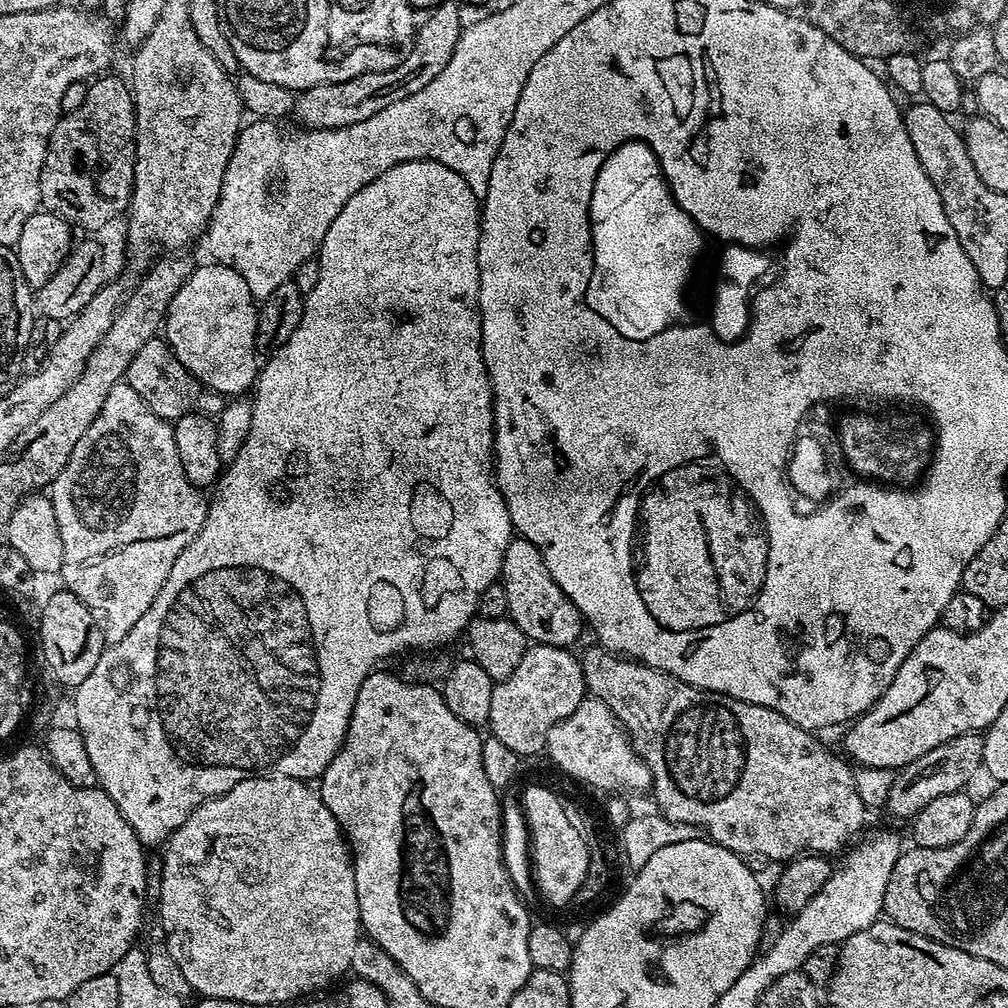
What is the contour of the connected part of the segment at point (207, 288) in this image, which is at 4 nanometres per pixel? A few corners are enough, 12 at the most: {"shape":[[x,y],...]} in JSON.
{"shape":[[193,269],[164,338],[201,385],[255,385],[258,306],[240,272]]}

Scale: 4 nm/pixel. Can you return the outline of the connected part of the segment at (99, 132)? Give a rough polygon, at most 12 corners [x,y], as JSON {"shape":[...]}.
{"shape":[[93,79],[48,135],[41,207],[95,232],[129,207],[132,89]]}

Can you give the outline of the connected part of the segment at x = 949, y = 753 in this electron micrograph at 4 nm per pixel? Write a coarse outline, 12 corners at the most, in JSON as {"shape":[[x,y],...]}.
{"shape":[[967,732],[899,769],[887,810],[911,818],[967,789],[984,736]]}

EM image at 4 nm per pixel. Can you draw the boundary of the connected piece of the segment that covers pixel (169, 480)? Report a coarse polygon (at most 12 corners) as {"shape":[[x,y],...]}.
{"shape":[[110,390],[50,486],[108,644],[202,530],[173,425]]}

